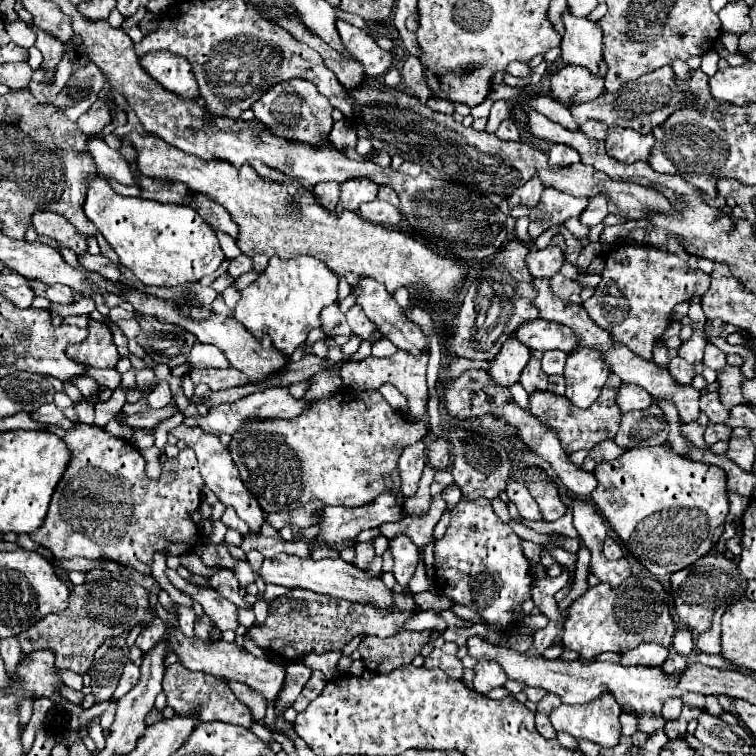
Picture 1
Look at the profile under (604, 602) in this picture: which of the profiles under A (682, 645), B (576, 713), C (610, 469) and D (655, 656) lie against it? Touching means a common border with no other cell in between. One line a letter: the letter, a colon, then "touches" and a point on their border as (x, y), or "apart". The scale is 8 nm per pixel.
A: touches (673, 636)
B: apart
C: touches (656, 576)
D: touches (647, 642)

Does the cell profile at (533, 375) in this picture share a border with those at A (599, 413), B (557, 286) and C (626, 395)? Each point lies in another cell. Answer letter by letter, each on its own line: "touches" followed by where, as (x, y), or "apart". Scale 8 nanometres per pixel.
A: touches (538, 389)
B: apart
C: apart

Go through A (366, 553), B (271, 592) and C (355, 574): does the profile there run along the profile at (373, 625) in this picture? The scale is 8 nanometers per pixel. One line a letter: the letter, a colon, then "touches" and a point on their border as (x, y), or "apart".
A: apart
B: touches (278, 597)
C: touches (361, 602)

